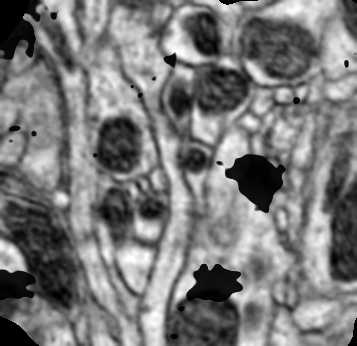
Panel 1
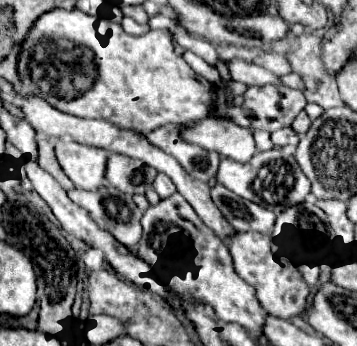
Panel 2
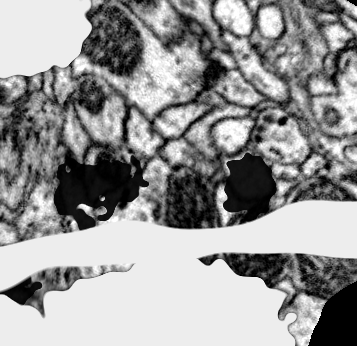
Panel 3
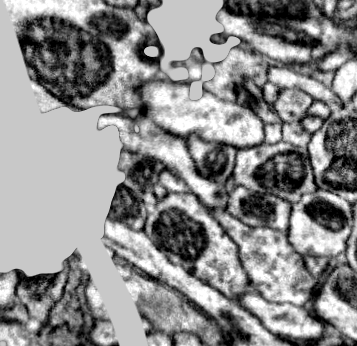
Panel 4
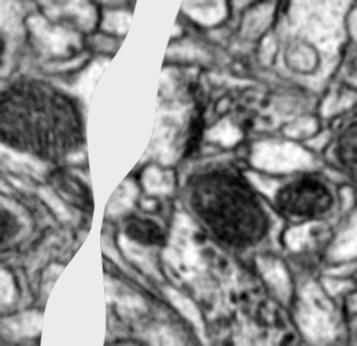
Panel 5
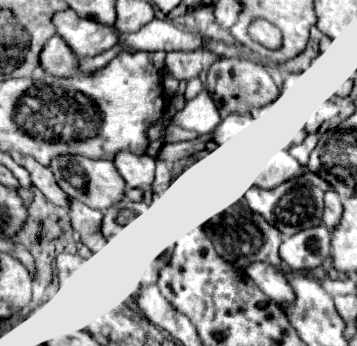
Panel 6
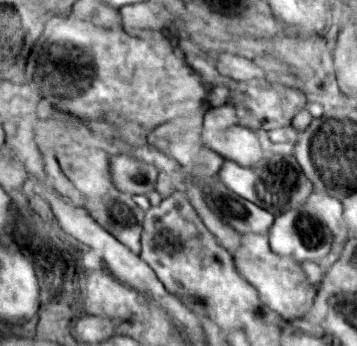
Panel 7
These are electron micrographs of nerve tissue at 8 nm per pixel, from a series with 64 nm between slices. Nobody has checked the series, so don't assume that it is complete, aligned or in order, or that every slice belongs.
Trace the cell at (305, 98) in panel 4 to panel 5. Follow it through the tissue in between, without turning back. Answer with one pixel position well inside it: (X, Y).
(264, 112)

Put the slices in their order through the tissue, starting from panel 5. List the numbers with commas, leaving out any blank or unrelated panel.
5, 6, 3, 7, 2, 1, 4

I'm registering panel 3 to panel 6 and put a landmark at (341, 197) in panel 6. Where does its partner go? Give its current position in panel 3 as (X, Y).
(299, 286)

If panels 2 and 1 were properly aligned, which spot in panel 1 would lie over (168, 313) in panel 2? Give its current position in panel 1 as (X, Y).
(53, 108)

